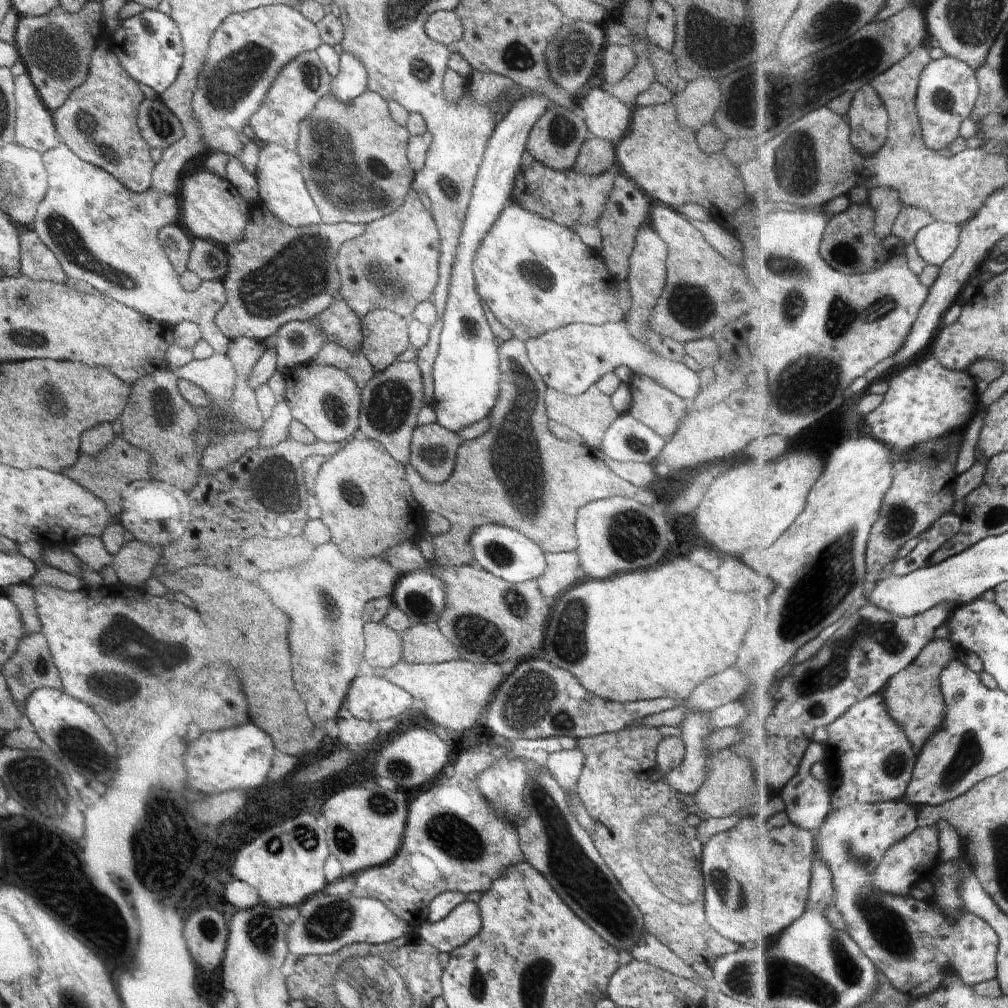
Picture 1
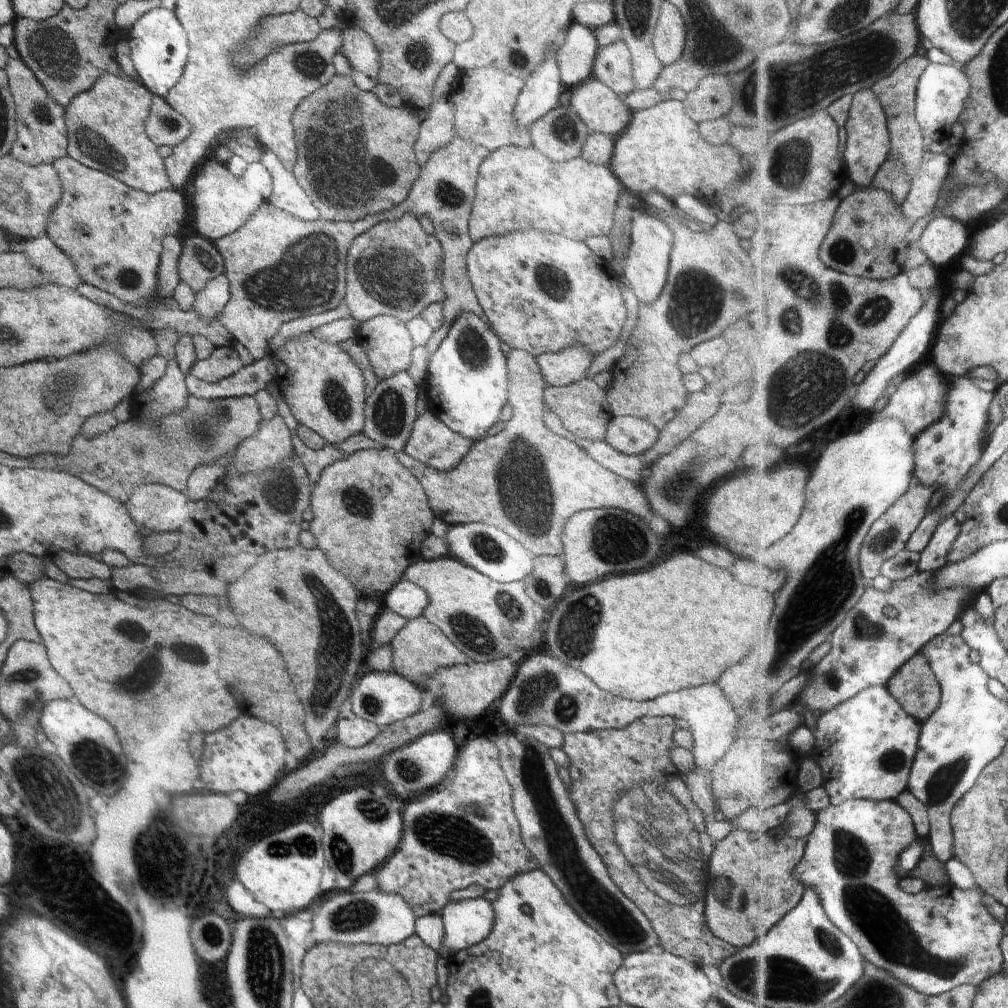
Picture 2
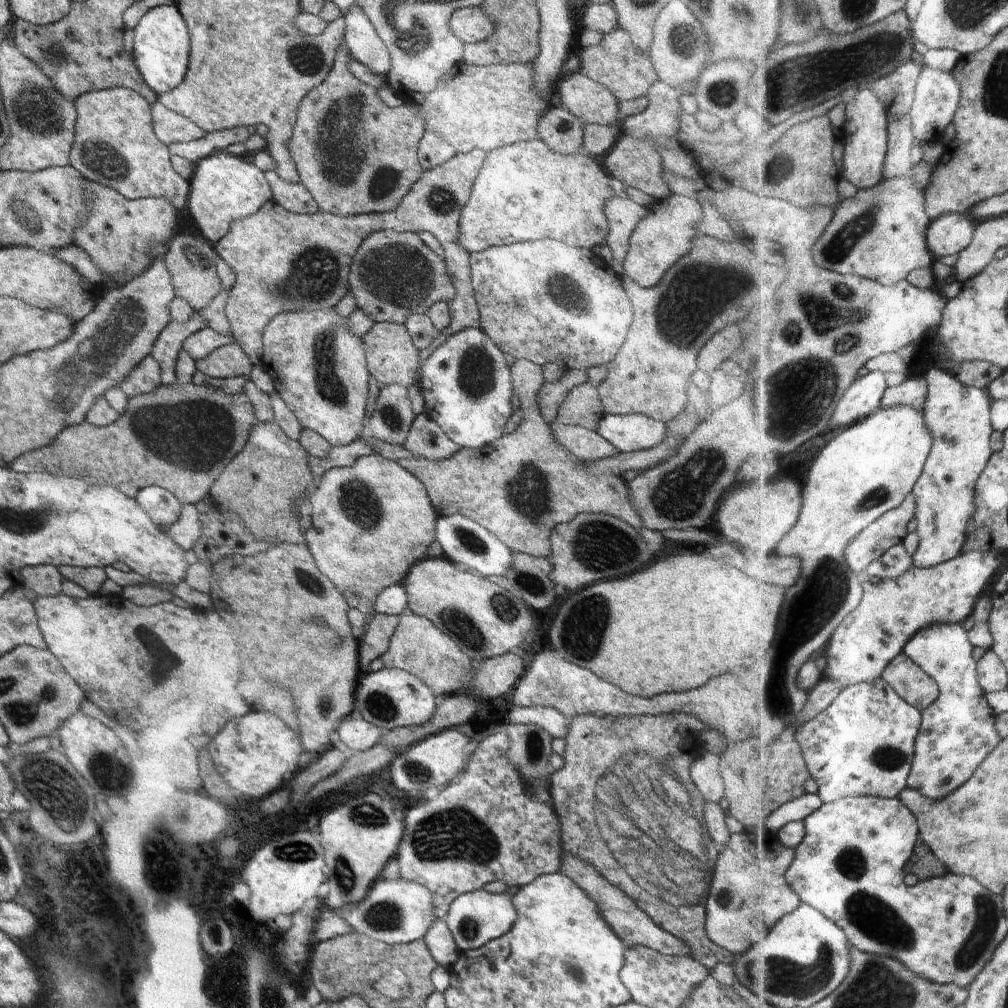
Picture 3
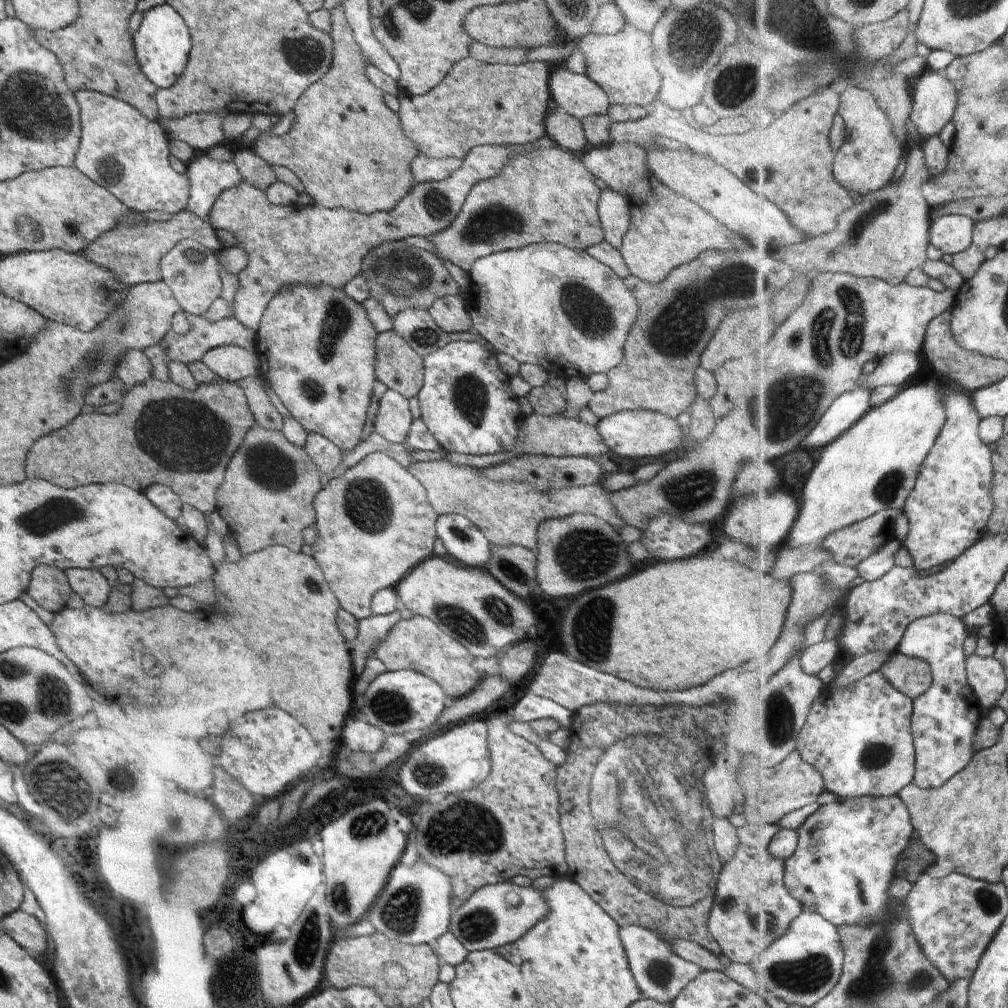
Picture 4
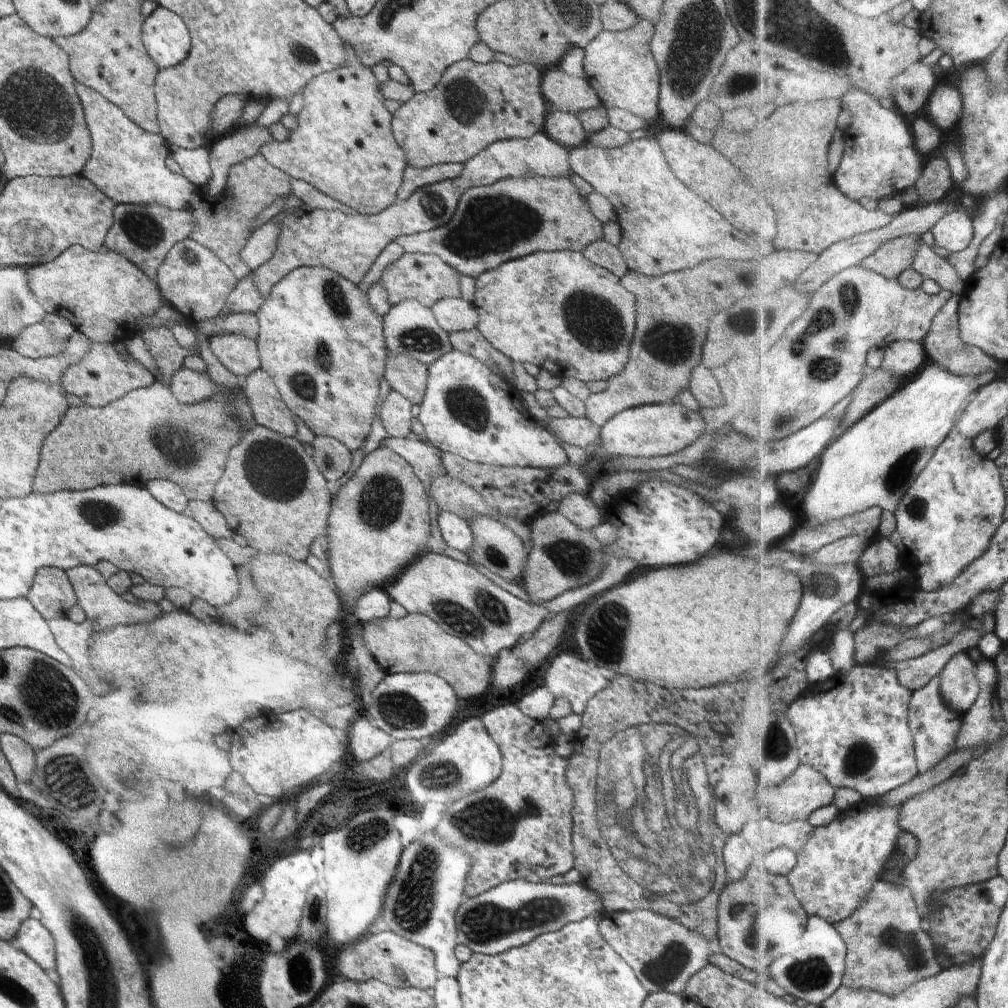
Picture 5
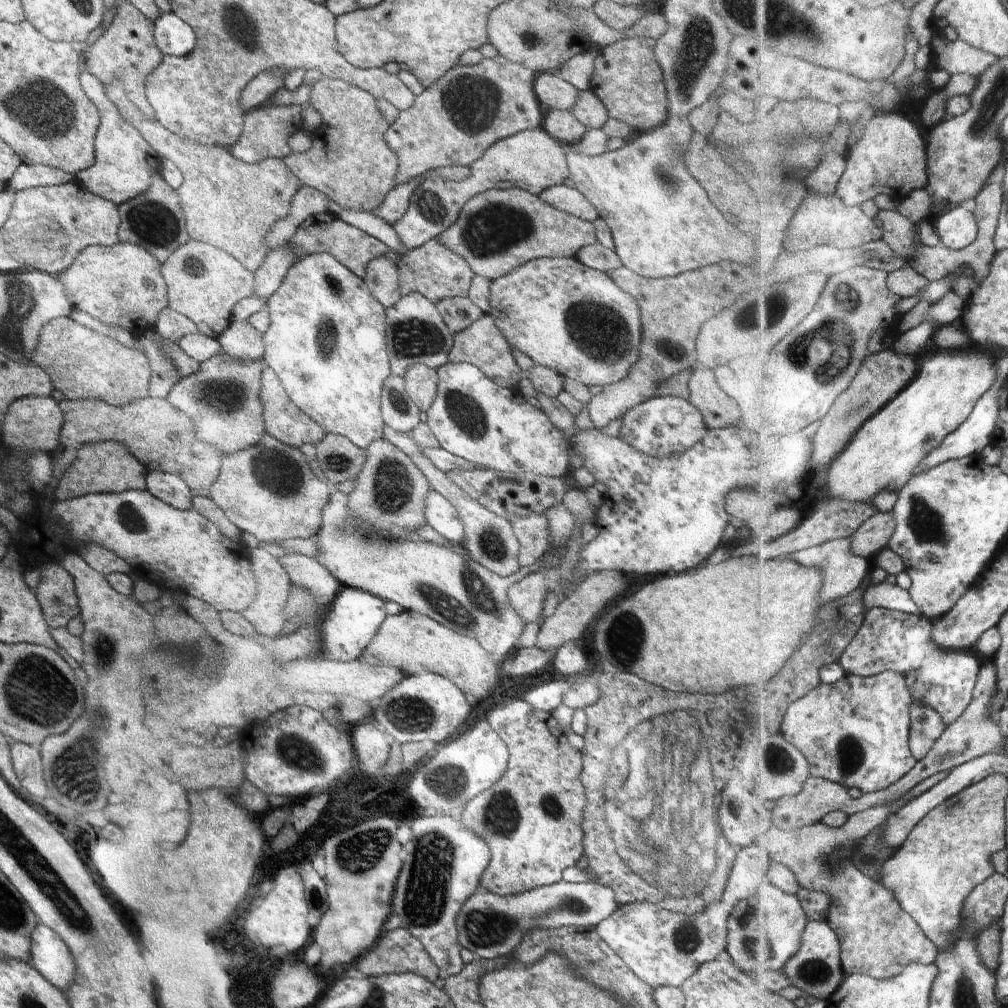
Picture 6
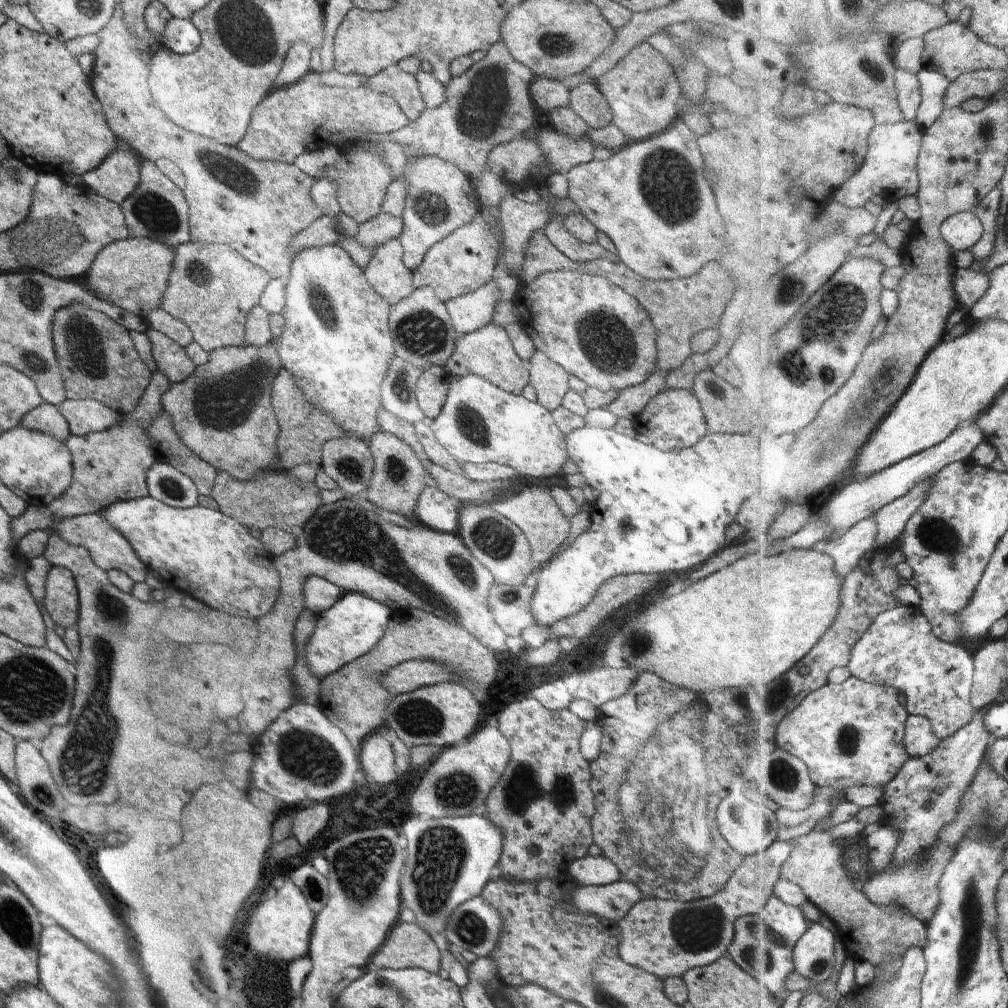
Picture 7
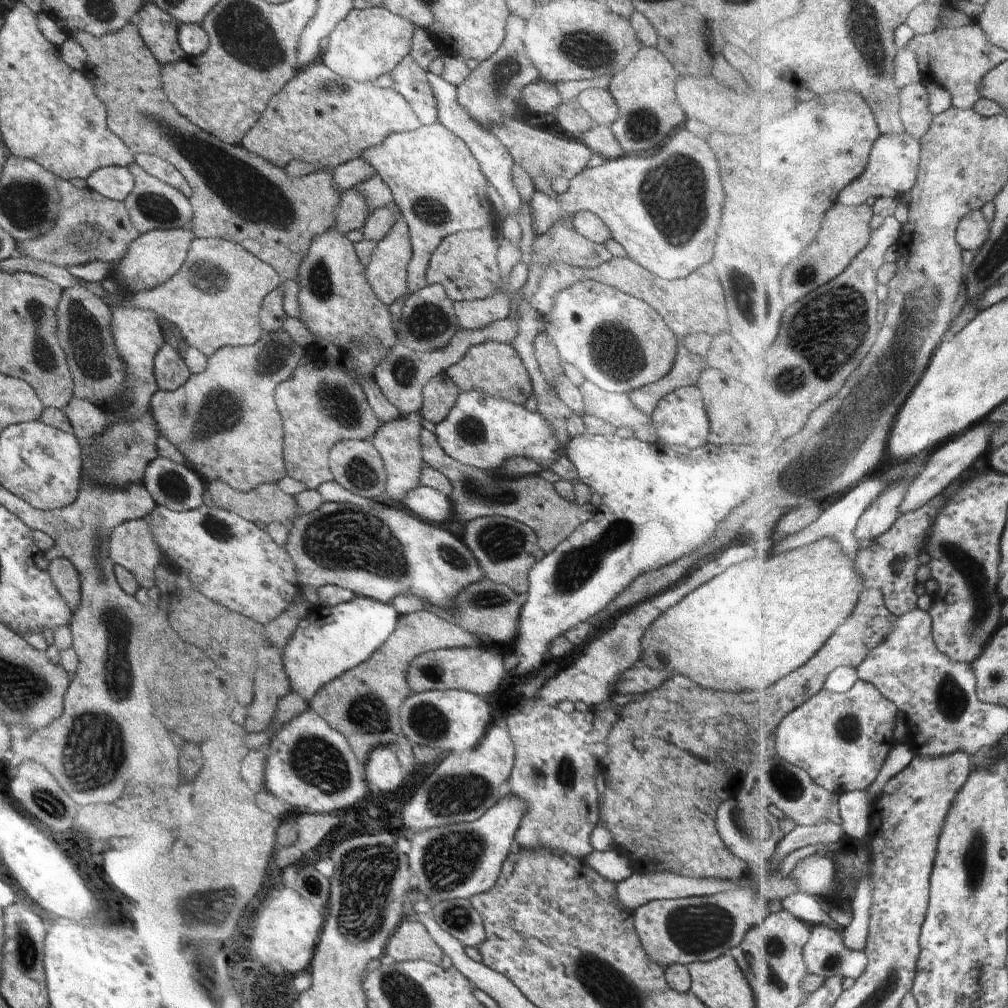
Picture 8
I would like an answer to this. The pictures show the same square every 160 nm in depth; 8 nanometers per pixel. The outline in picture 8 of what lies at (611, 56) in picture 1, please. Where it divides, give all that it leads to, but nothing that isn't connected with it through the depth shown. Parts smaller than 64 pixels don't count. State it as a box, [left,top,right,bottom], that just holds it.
[609,48,686,156]

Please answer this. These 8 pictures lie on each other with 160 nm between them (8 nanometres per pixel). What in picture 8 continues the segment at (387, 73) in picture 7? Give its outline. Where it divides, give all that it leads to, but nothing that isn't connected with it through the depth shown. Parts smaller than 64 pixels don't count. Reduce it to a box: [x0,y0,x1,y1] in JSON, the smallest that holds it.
[390,53,439,125]

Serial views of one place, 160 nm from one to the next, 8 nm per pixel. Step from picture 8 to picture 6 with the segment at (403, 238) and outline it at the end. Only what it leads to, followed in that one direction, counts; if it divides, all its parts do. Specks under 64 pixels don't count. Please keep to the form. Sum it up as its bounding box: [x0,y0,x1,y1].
[363,253,400,308]

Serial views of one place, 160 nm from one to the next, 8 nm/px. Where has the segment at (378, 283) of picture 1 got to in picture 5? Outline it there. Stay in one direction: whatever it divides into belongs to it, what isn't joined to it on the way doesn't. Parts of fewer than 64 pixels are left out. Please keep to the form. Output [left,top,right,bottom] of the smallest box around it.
[380,253,461,307]

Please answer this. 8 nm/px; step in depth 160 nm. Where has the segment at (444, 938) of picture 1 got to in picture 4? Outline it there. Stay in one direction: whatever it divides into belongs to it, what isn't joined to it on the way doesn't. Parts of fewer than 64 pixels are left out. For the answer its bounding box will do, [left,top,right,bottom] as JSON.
[449,881,549,951]

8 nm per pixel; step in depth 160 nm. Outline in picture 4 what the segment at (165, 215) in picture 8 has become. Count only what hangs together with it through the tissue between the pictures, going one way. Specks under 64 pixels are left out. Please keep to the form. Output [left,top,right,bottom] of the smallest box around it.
[80,210,224,286]

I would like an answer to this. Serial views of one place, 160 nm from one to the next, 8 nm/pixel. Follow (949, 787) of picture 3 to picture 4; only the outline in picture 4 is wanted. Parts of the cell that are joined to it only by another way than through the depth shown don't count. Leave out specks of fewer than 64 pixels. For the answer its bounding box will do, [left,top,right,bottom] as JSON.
[899,613,986,788]

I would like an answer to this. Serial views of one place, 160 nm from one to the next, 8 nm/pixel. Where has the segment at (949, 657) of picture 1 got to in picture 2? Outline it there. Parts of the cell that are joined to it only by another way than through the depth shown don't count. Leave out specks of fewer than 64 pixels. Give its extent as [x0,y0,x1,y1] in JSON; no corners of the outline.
[888,654,943,722]

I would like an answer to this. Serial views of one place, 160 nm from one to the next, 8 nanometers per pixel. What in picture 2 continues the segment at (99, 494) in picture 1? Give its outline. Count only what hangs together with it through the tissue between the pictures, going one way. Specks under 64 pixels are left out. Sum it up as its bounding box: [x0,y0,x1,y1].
[47,395,264,505]

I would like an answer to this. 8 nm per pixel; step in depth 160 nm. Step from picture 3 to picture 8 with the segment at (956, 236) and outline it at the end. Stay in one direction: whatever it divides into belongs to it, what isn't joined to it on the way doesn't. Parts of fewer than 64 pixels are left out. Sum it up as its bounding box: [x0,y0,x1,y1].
[957,209,991,252]

